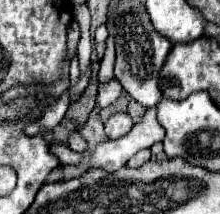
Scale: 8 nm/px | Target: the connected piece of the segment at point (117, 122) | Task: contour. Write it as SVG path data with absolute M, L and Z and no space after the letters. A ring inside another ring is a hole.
M128 112L112 114L106 120L106 134L108 134L108 138L120 138L120 136L128 134L130 130L132 130L132 118L128 116Z

